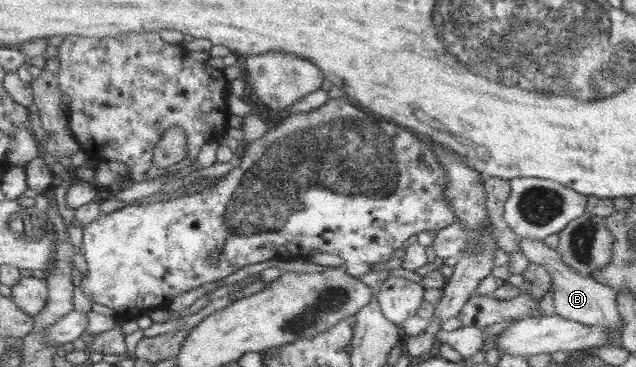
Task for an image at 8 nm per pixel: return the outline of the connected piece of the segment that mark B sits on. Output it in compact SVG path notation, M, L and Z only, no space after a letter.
M519 239L519 250L530 263L539 264L544 267L551 278L553 315L560 316L566 320L592 327L608 327L612 338L610 345L618 347L619 336L614 330L619 315L616 309L616 293L606 284L600 284L598 280L576 272L571 266L566 266L555 249L548 248L541 240Z

